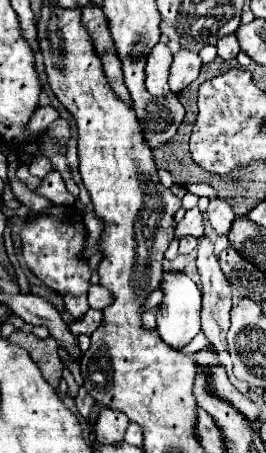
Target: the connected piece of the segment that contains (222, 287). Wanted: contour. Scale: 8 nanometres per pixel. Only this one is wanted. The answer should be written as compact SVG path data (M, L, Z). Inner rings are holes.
M202 236L200 244L198 244L198 254L196 254L196 266L198 266L198 272L200 272L200 280L202 280L202 286L204 286L204 296L202 296L202 332L204 336L208 338L208 342L216 348L216 352L219 352L219 359L222 366L226 368L228 372L228 378L230 382L242 392L246 394L249 391L249 385L238 378L234 378L232 374L232 361L230 354L227 350L227 344L224 342L226 338L226 332L228 332L228 326L230 326L230 311L232 309L232 290L230 290L230 284L218 264L218 256L214 254L214 244L210 242L208 236Z

